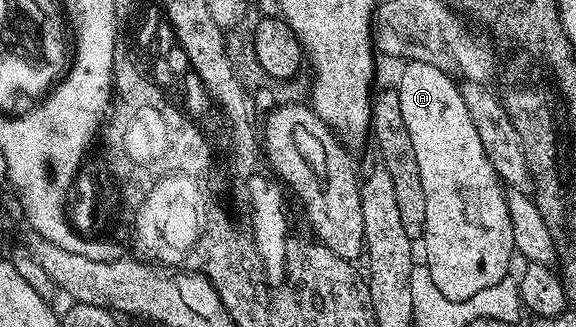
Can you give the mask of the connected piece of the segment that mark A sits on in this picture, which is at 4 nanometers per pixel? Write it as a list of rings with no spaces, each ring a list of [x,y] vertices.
[[[410,61],[403,67],[406,68],[403,69],[402,76],[399,77],[398,84],[396,84],[396,90],[400,97],[400,113],[404,117],[404,126],[408,129],[408,134],[412,136],[412,150],[416,152],[416,161],[420,164],[420,185],[424,185],[424,202],[428,208],[424,212],[424,229],[421,237],[421,242],[426,243],[424,265],[429,269],[436,289],[440,289],[440,293],[444,293],[444,297],[448,297],[452,301],[464,301],[468,297],[473,297],[475,293],[480,293],[484,289],[496,285],[501,279],[505,279],[511,274],[510,258],[515,258],[516,252],[512,237],[512,217],[508,217],[507,188],[498,178],[492,161],[488,161],[488,153],[484,153],[484,145],[480,143],[480,133],[476,133],[476,125],[472,125],[472,113],[468,113],[468,105],[464,103],[462,88],[457,82],[454,84],[455,76],[450,71],[441,71],[439,67],[431,63]]]

